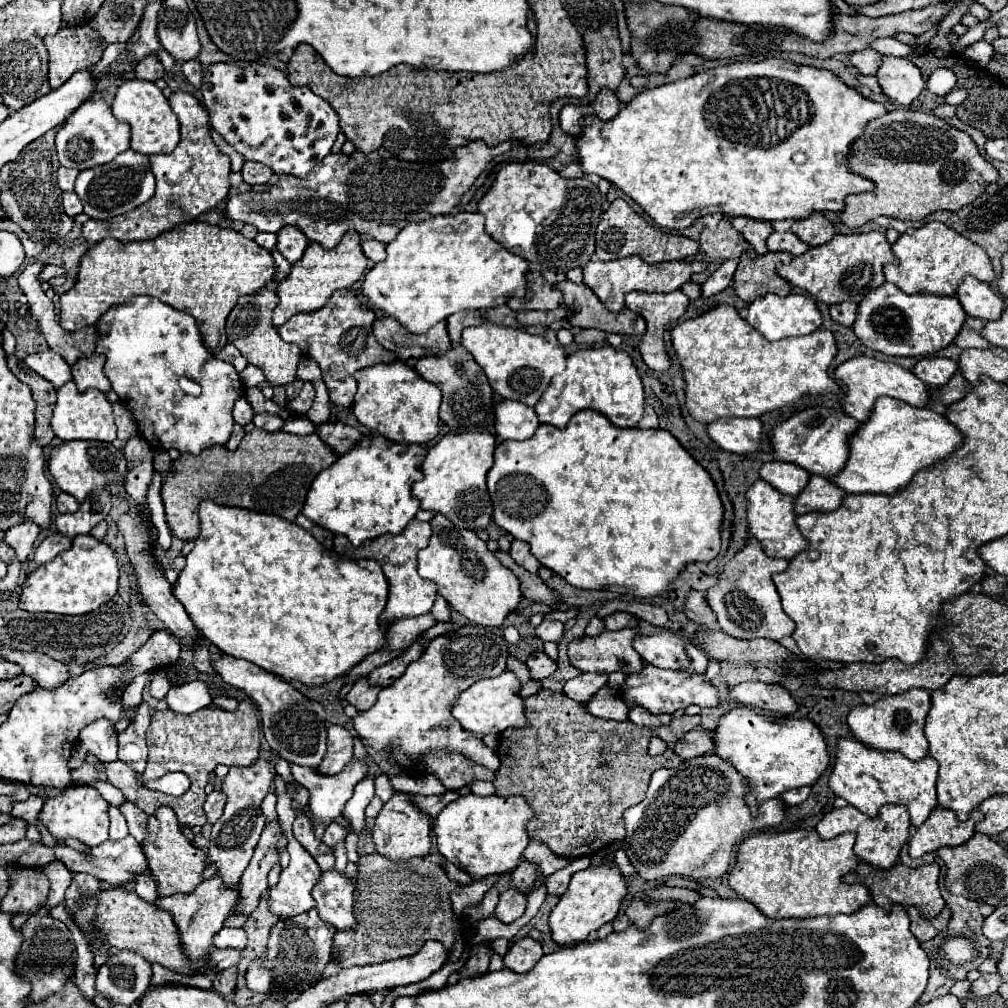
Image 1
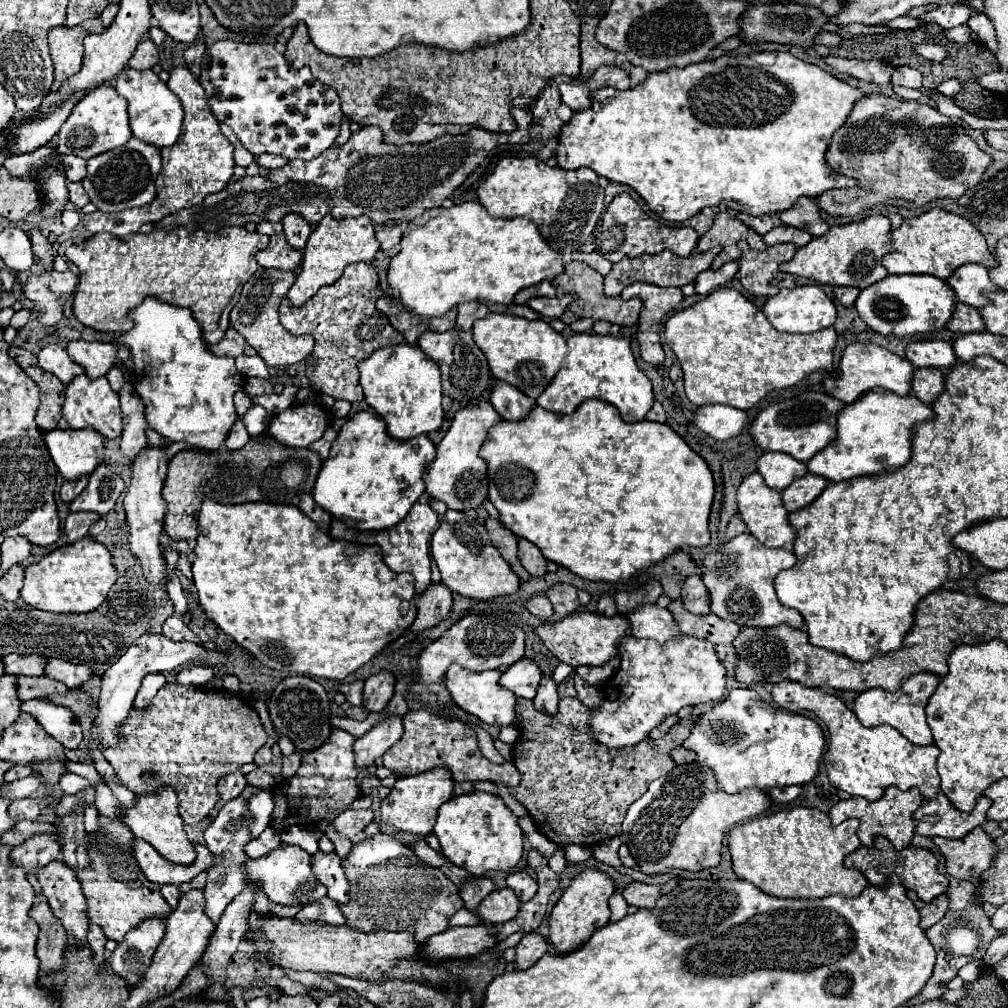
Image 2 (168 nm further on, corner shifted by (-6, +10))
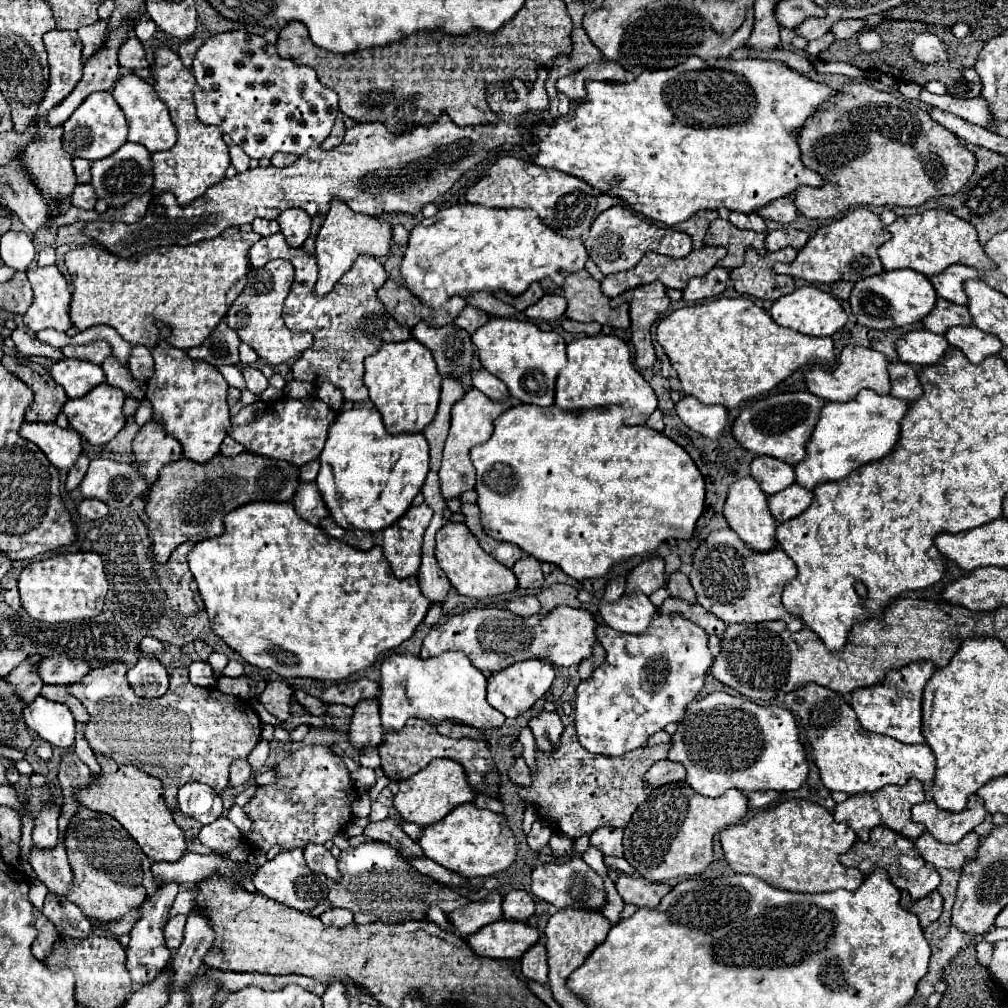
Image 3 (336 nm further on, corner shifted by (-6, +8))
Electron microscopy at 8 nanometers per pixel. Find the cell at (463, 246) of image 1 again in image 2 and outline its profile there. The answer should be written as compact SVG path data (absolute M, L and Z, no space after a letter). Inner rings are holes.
M472 201L452 205L448 209L442 207L428 209L420 217L406 223L402 237L402 251L390 261L388 283L410 311L426 317L436 317L448 313L454 305L474 299L488 299L494 303L510 305L520 289L536 285L544 279L554 279L562 271L564 271L562 255L550 249L550 245L538 233L538 227L534 225L532 219L528 217L496 219L488 215L484 205Z

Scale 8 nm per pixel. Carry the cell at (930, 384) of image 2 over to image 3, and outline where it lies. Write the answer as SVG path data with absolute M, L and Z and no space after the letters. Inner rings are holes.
M890 363L890 379L892 379L892 395L900 397L908 403L916 401L922 395L922 385L918 381L918 373L912 365L906 363Z

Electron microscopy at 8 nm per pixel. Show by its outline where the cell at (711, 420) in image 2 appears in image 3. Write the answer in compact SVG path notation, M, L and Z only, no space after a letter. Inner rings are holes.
M682 397L676 403L676 413L684 425L702 433L708 439L718 439L728 427L728 409L720 405L704 405L696 397Z

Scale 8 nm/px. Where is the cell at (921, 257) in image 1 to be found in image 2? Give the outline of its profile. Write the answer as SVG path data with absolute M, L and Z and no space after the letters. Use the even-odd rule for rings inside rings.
M930 209L918 217L904 219L898 229L892 231L894 239L894 253L884 255L882 263L892 275L904 275L904 273L926 273L934 275L938 279L948 279L954 269L958 269L964 263L980 263L988 269L992 269L994 255L986 247L984 235L968 223L964 217L958 217L944 209Z

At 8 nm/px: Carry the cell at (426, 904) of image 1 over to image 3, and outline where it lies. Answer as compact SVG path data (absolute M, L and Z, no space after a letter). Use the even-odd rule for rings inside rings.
M384 841L360 843L358 847L346 849L338 857L338 869L342 873L340 883L328 881L328 899L334 907L344 907L354 913L354 923L374 923L382 921L390 923L406 923L426 919L426 911L430 907L440 907L446 915L454 909L464 907L470 899L458 895L446 885L436 883L432 877L416 871L402 855Z

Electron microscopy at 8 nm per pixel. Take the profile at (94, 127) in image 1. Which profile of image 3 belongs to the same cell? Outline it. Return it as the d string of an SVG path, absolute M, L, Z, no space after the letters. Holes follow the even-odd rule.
M110 91L88 95L84 103L74 111L74 115L64 123L62 129L64 129L64 137L62 137L64 151L70 153L72 157L80 157L88 161L104 159L128 141L128 125L124 113L120 111L120 105L116 103Z

